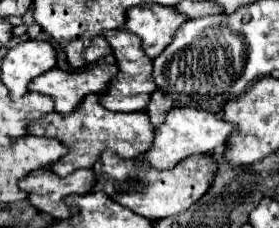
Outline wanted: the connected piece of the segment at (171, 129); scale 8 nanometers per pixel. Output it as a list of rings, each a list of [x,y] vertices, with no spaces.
[[[186,107],[170,109],[166,113],[164,123],[156,127],[150,149],[146,153],[142,153],[142,161],[146,161],[150,167],[156,167],[156,169],[170,169],[186,157],[212,153],[216,147],[226,143],[230,129],[232,129],[232,125],[224,125],[224,121],[220,117],[216,117],[214,113],[200,111],[200,109],[186,109]]]

